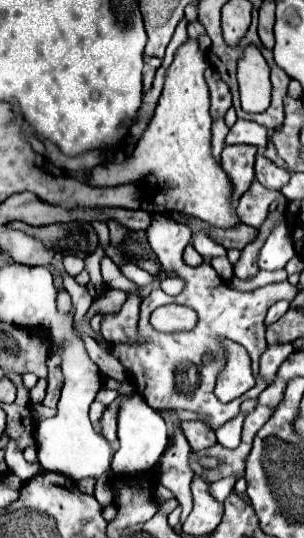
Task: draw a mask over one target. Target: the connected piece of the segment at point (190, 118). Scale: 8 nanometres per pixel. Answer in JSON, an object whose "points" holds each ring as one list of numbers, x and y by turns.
{"points":[[188,40,182,44,166,72,164,90,158,100,154,118,136,144,132,156,120,164,94,166,86,180,88,186,120,186,142,180,146,176,154,176,160,182,160,188,164,188,151,200,141,204,143,210,184,212,216,228,238,226,240,220,232,202,232,180,228,180,228,174,224,174,224,168,212,156,210,94,204,82,206,68,208,60,206,54,198,48,198,42]]}

